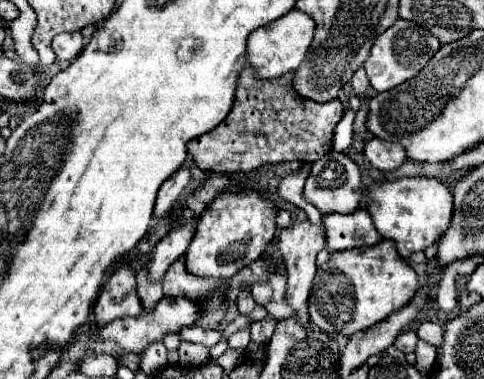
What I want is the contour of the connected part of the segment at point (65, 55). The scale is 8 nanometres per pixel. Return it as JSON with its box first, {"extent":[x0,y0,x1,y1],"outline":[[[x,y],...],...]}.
{"extent":[53,33,83,61],"outline":[[[63,33],[53,39],[53,51],[63,61],[73,61],[83,49],[81,33]]]}

